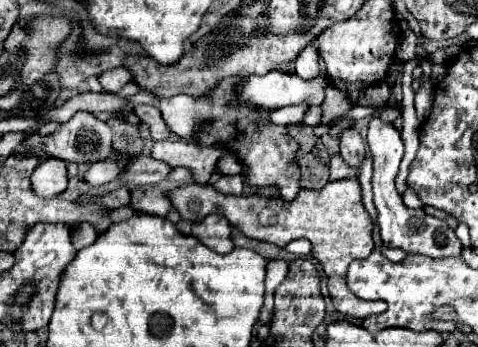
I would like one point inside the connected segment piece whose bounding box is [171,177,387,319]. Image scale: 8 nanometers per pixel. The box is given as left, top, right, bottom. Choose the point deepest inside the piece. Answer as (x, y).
(333, 218)

